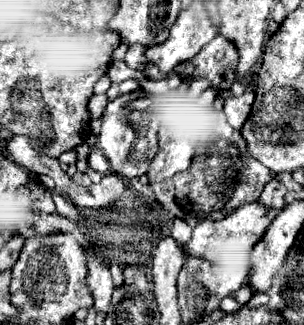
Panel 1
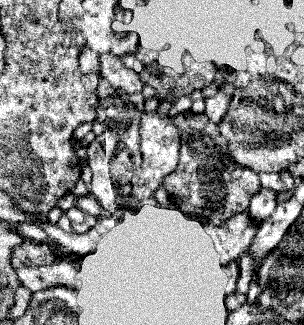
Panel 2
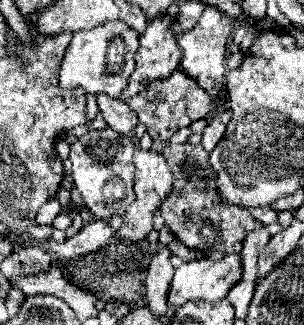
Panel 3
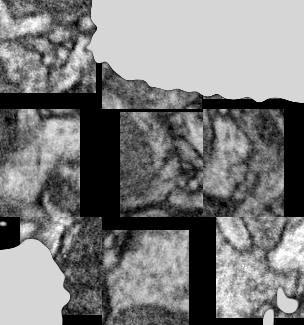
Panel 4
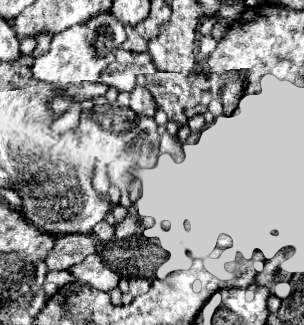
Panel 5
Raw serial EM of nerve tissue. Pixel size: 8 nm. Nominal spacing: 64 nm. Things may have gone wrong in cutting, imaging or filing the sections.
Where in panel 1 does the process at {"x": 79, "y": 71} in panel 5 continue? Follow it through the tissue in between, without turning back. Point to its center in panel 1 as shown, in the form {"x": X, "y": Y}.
{"x": 146, "y": 15}

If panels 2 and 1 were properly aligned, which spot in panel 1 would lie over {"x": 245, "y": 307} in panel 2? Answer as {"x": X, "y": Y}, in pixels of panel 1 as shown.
{"x": 246, "y": 313}

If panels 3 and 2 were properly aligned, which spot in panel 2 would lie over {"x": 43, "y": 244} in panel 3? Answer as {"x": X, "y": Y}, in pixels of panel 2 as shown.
{"x": 57, "y": 240}

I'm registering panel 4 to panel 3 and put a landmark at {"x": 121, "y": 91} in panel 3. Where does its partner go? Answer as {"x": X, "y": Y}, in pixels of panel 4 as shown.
{"x": 109, "y": 77}

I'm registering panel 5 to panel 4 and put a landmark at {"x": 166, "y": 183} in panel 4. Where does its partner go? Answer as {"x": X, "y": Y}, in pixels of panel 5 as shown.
{"x": 93, "y": 212}

